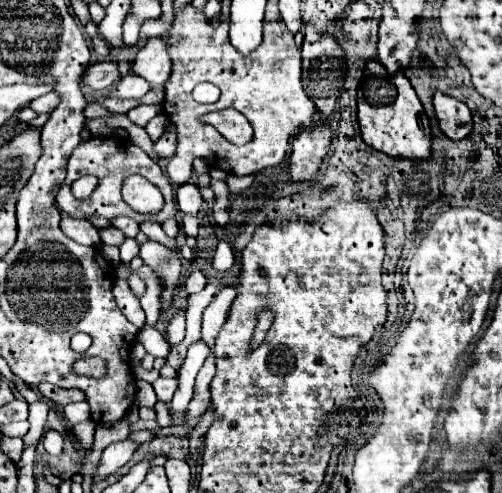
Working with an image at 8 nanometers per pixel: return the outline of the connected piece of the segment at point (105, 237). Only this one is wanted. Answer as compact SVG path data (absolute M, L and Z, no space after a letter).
M105 228L105 230L99 230L99 234L101 234L101 242L103 244L123 244L123 240L125 240L125 236L123 236L123 232L121 230L117 230L117 228Z

